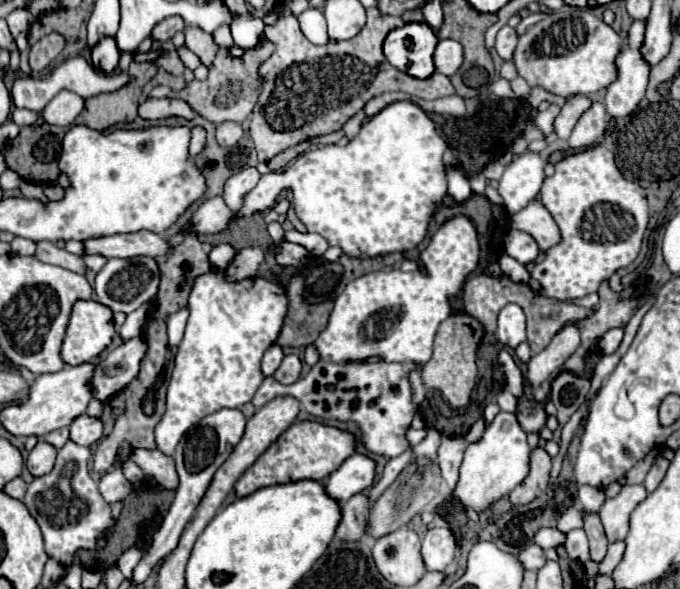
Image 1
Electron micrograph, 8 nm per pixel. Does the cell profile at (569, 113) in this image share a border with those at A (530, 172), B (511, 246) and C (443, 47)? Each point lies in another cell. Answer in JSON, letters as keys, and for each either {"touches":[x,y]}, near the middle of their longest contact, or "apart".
{"A":"apart","B":"apart","C":"apart"}

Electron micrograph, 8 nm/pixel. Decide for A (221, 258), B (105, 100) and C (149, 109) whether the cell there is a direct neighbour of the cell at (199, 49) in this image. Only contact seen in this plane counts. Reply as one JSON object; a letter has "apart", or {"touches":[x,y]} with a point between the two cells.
{"A":"apart","B":"apart","C":"apart"}

